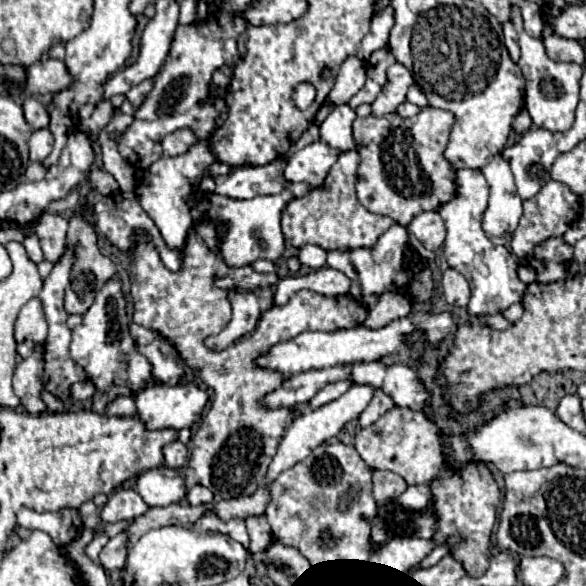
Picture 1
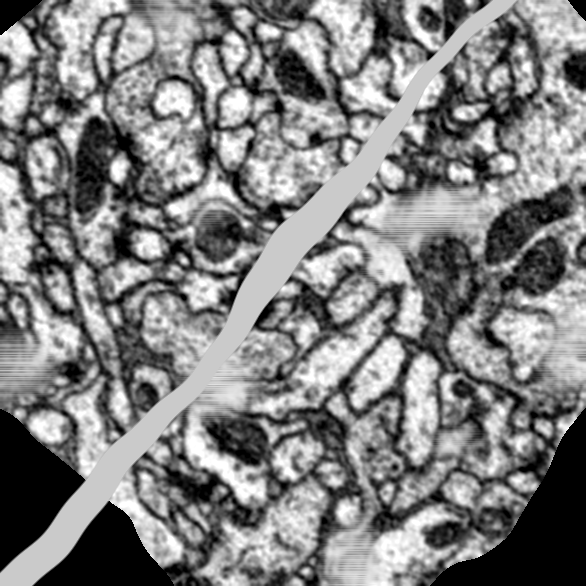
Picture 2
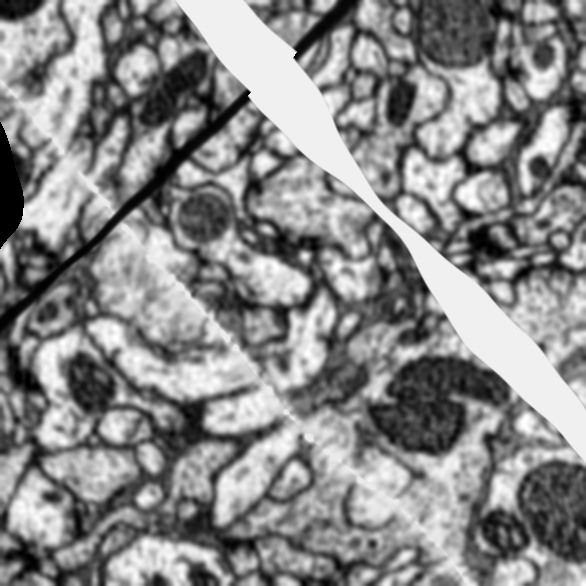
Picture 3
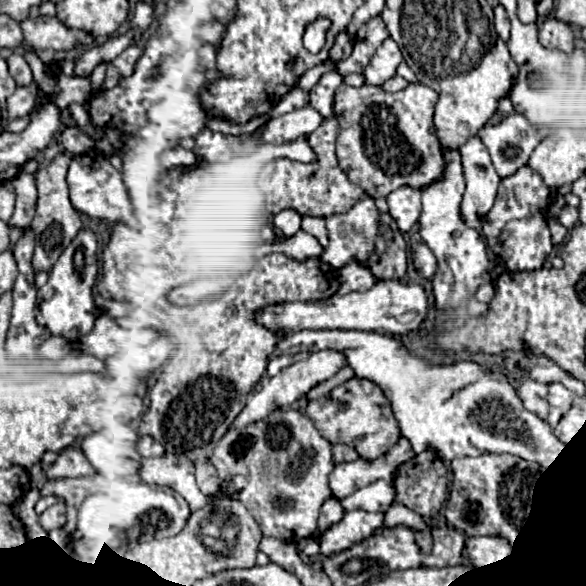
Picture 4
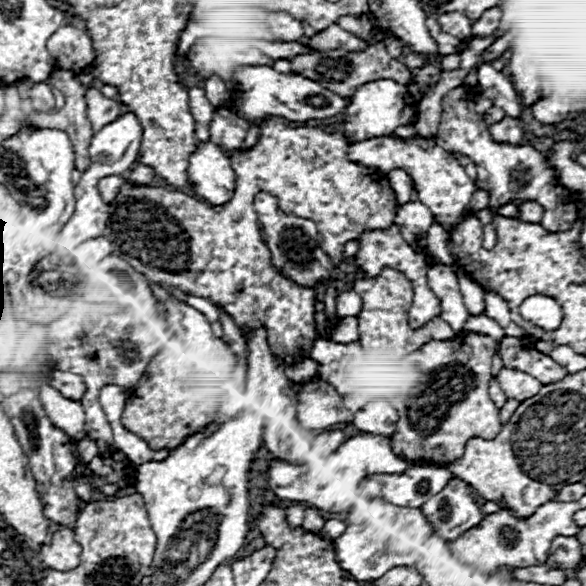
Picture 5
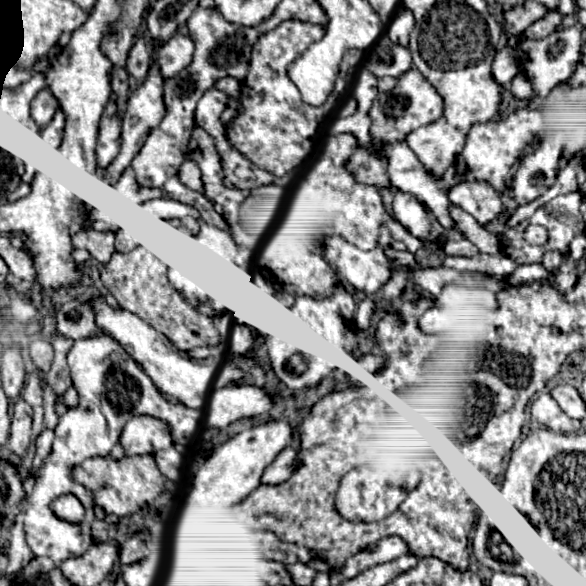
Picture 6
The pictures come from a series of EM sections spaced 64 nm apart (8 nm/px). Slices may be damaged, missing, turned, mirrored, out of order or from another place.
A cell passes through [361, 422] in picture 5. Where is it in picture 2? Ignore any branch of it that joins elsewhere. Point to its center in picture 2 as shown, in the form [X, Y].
[367, 128]

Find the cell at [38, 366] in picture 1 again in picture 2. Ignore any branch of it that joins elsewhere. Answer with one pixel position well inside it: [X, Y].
[192, 532]

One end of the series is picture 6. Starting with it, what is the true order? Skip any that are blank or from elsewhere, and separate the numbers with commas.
6, 3, 2, 1, 4, 5

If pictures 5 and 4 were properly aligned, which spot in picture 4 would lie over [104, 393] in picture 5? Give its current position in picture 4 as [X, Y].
[342, 487]

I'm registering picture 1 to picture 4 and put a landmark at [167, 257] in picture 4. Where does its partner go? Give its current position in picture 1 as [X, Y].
[201, 303]

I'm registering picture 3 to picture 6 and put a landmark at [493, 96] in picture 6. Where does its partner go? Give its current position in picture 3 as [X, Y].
[488, 93]

